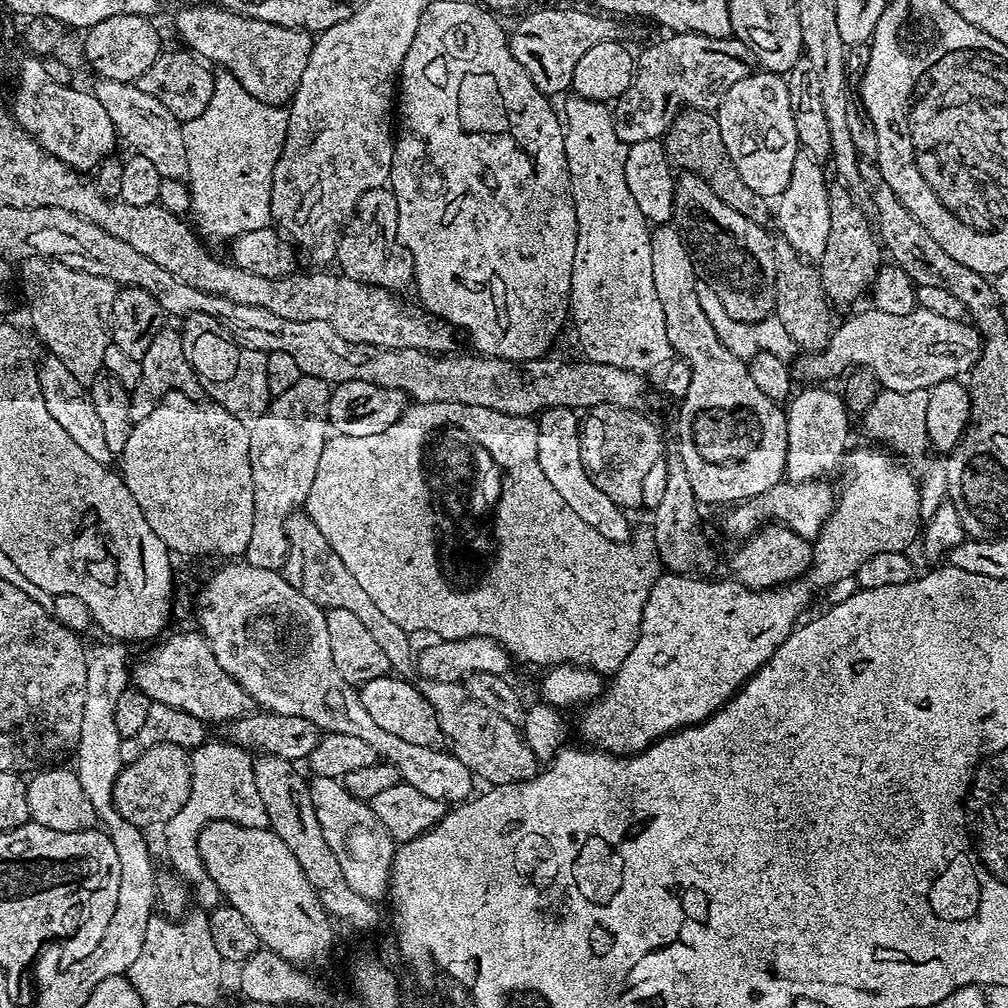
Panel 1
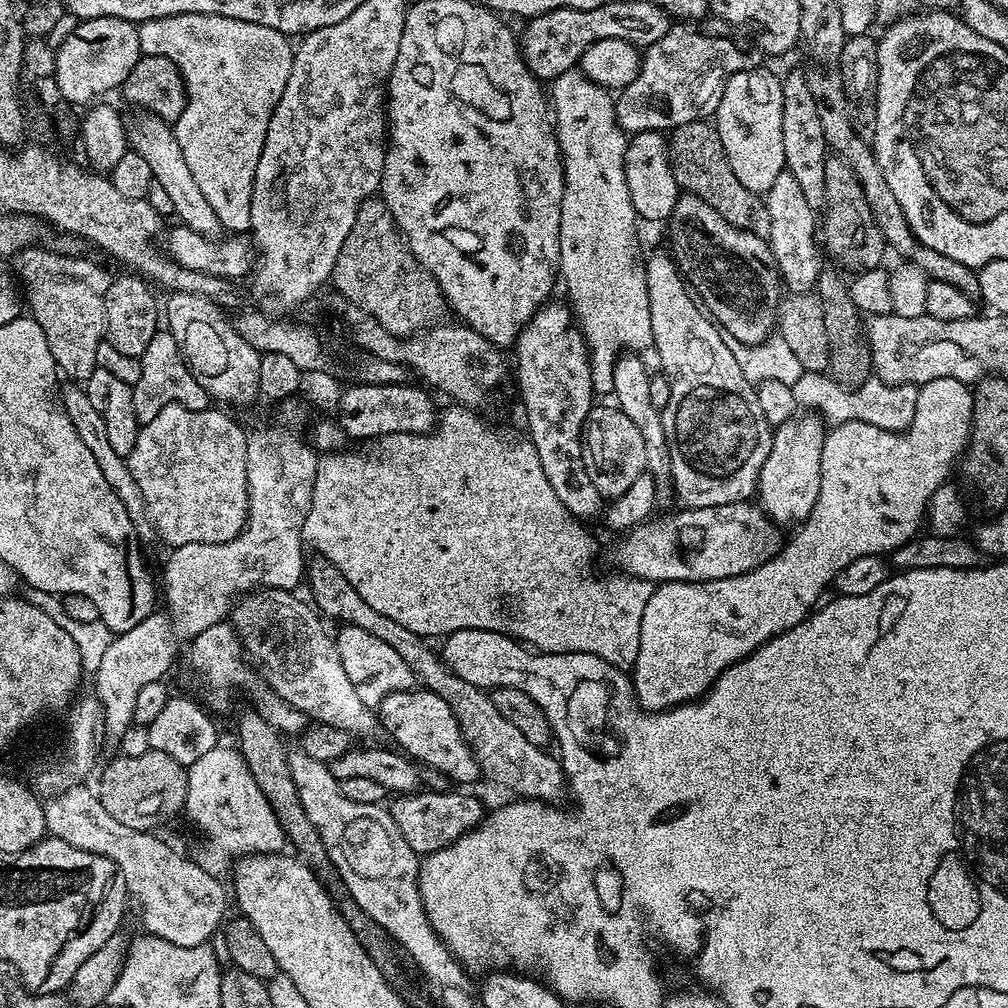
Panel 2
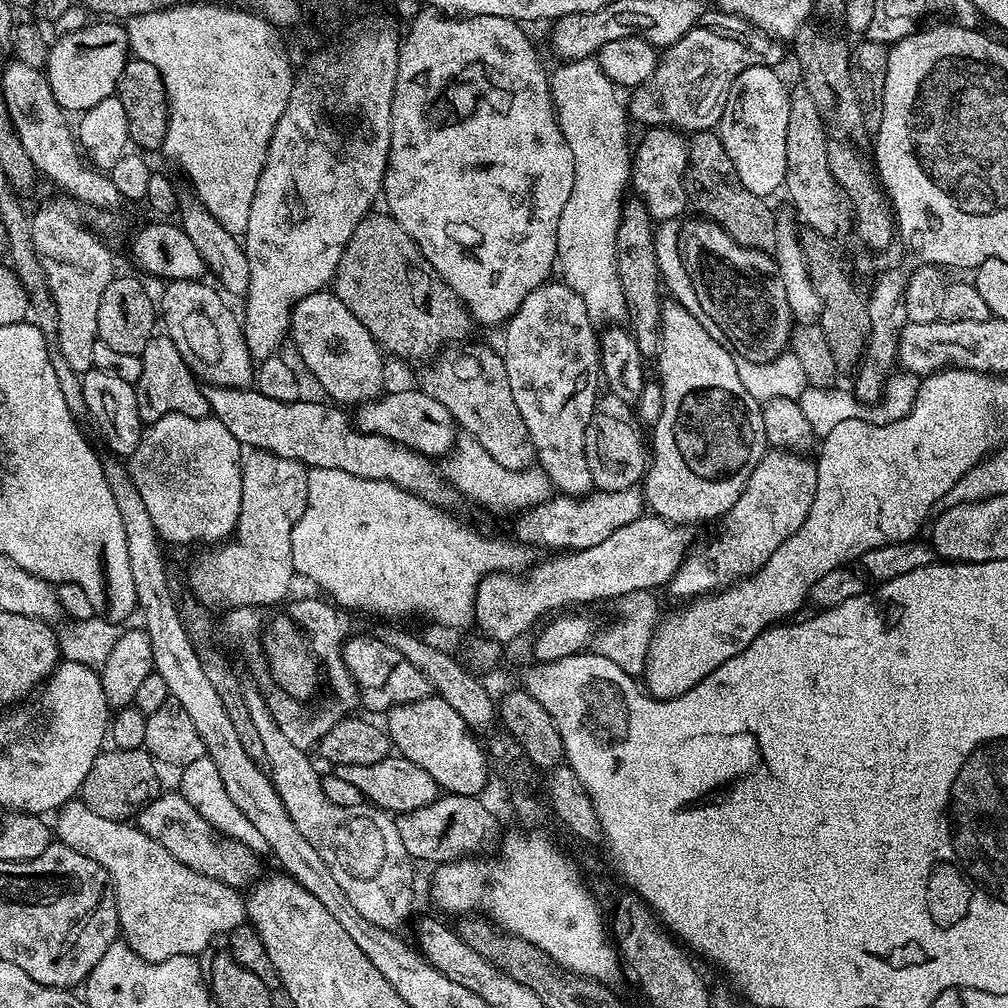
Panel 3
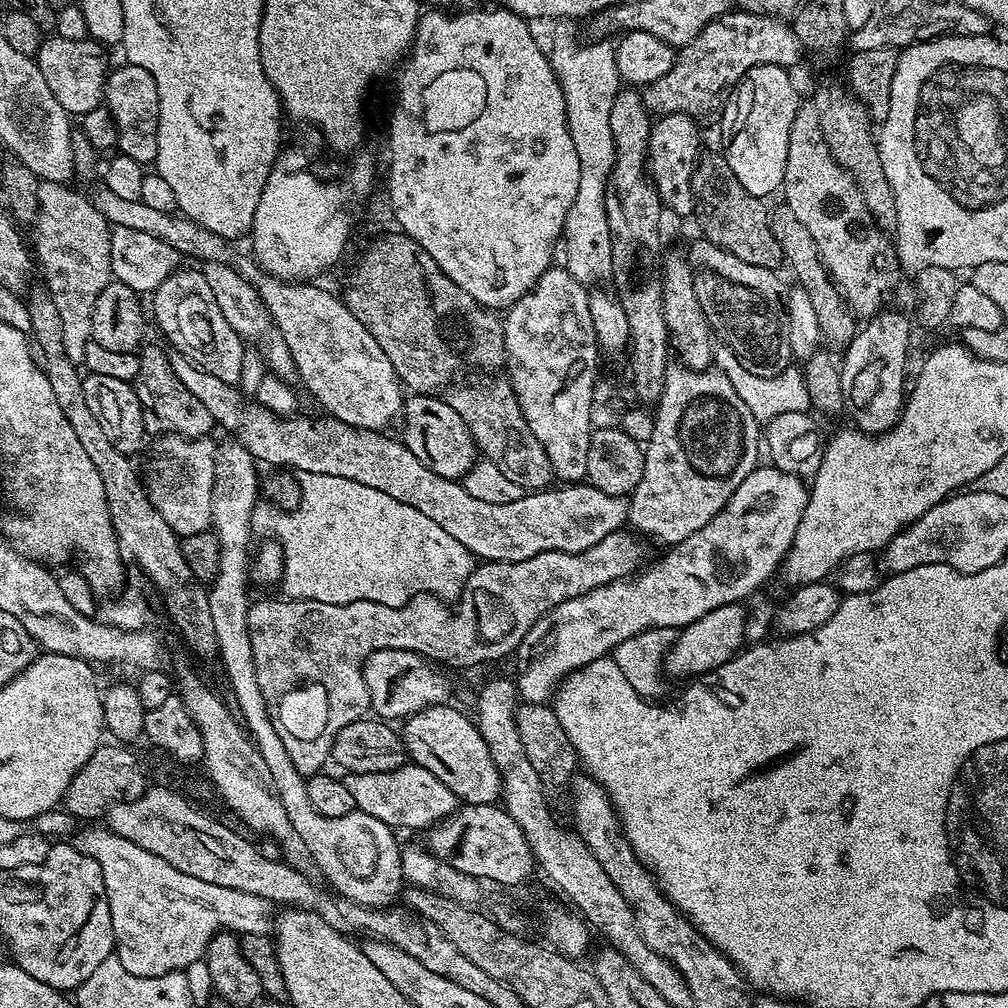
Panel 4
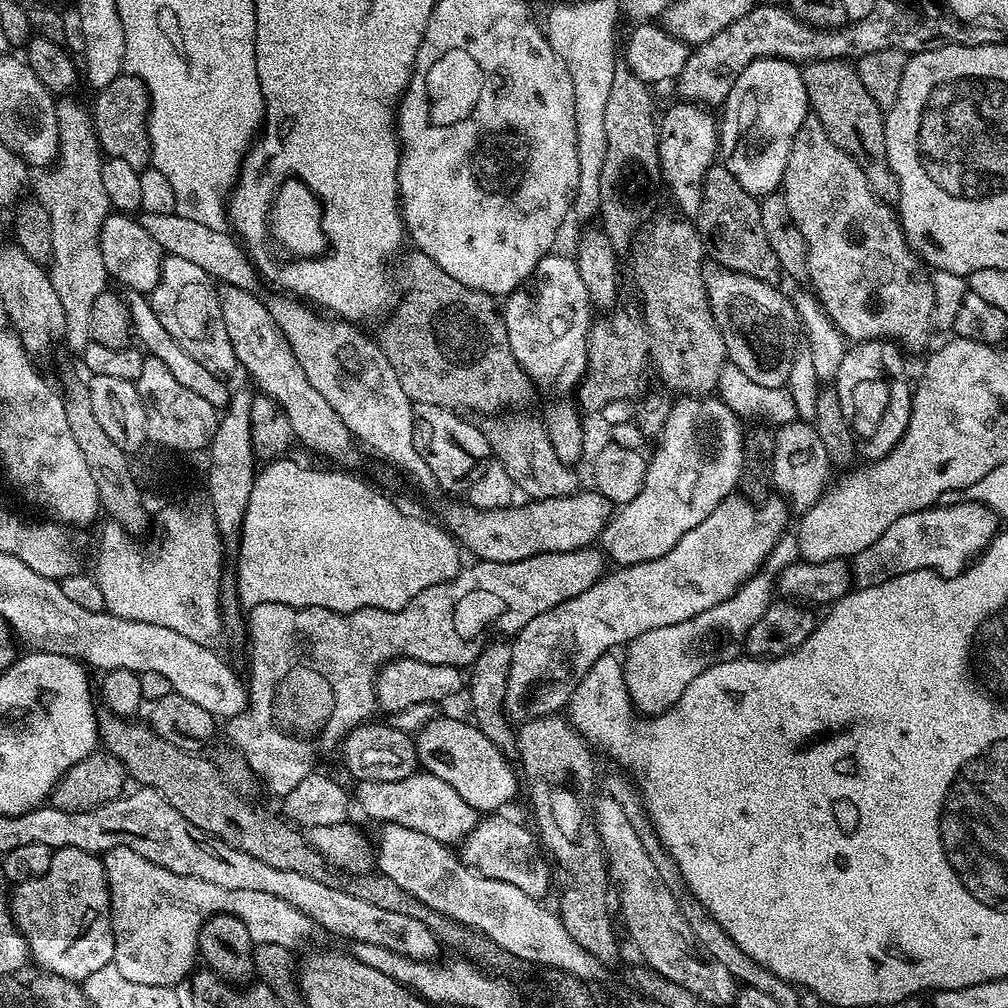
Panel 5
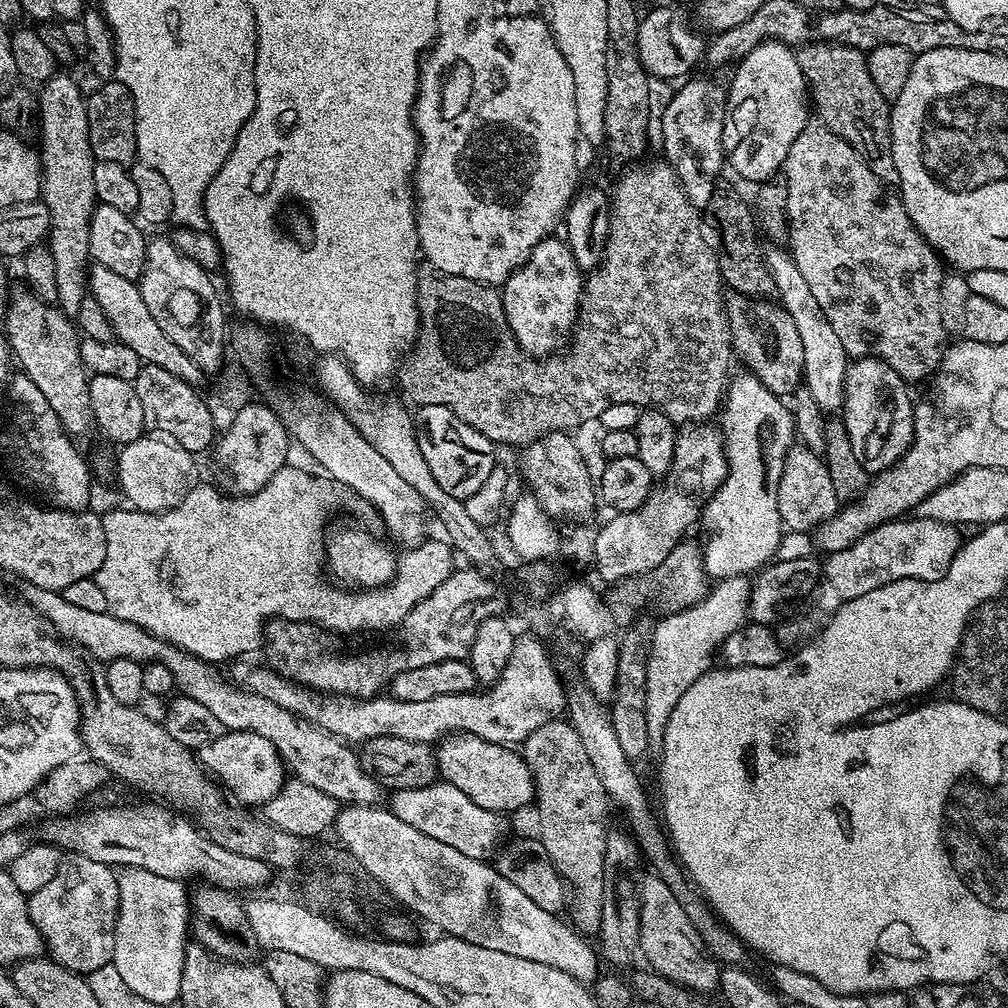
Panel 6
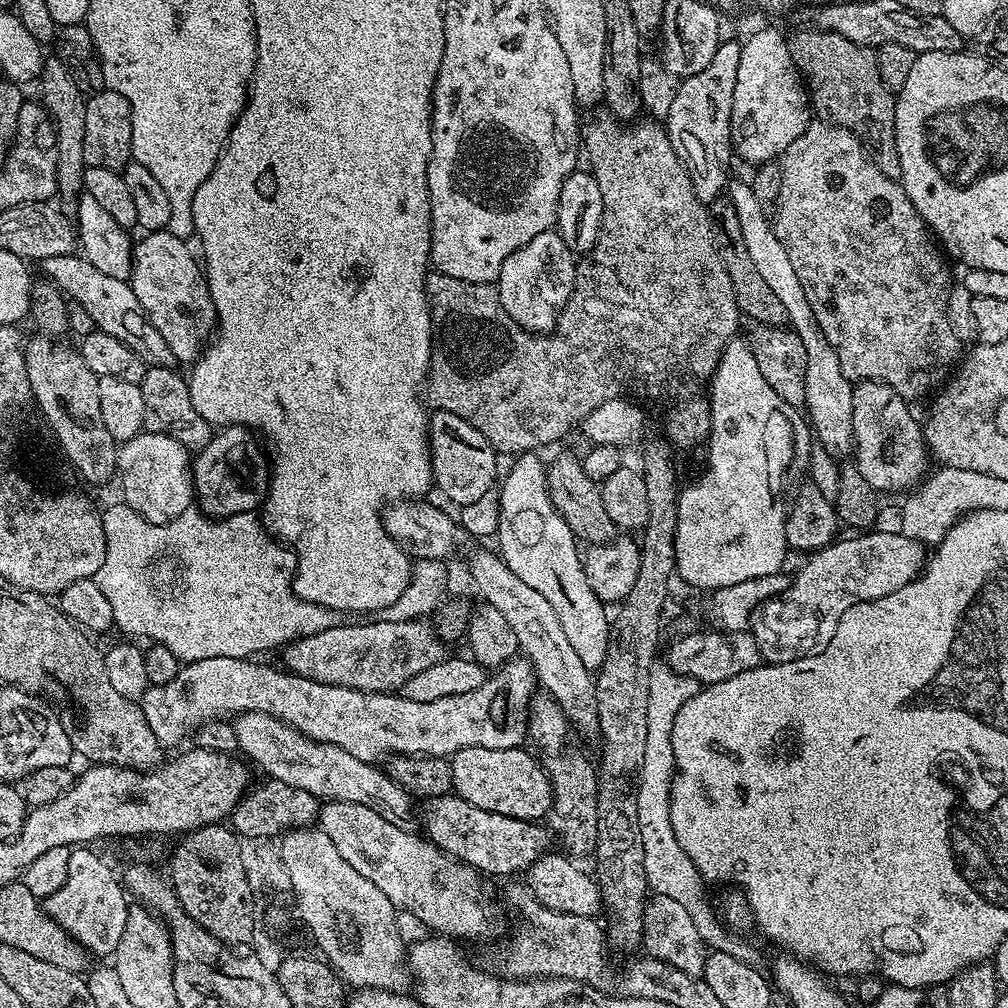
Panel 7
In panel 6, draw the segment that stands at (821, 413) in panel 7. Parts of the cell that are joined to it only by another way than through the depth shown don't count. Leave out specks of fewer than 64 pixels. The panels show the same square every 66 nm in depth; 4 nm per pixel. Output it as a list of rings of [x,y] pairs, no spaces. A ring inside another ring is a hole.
[[[772,246],[762,256],[762,263],[768,268],[770,278],[776,287],[774,296],[780,307],[794,318],[794,326],[798,330],[800,341],[802,341],[802,362],[804,363],[803,387],[808,388],[814,402],[825,414],[836,414],[844,406],[844,383],[848,373],[850,358],[834,334],[830,322],[826,322],[826,314],[822,314],[822,306],[814,299],[810,286],[802,278],[798,266],[792,261],[791,255],[783,247]]]

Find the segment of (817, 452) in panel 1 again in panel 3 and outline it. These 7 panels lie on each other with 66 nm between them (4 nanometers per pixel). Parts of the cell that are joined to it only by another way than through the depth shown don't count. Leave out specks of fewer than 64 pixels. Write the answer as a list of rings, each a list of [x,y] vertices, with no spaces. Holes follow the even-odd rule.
[[[769,450],[754,466],[738,502],[719,521],[720,533],[705,548],[693,547],[666,585],[676,602],[710,596],[752,576],[806,522],[816,493],[816,466],[807,455],[795,451]]]

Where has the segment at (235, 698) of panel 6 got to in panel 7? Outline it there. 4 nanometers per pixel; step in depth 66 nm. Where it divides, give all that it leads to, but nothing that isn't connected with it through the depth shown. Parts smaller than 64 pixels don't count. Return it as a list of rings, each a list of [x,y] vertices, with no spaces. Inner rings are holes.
[[[241,712],[235,717],[234,727],[240,743],[239,751],[245,757],[250,756],[262,771],[268,772],[264,774],[271,779],[286,782],[286,786],[298,786],[298,790],[306,790],[324,802],[354,802],[370,807],[387,822],[401,826],[408,824],[407,820],[412,816],[413,797],[402,786],[395,784],[383,767],[362,762],[338,746],[311,740],[265,712]]]

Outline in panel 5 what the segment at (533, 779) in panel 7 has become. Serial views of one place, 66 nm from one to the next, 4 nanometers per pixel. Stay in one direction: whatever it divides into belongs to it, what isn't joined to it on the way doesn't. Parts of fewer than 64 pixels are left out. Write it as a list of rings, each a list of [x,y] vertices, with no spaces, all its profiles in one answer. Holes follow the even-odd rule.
[[[437,715],[427,726],[421,728],[414,736],[416,742],[416,753],[420,759],[419,767],[423,771],[434,774],[434,778],[442,778],[442,782],[446,782],[450,786],[454,786],[454,790],[458,790],[458,794],[462,794],[462,802],[466,802],[478,814],[496,814],[504,808],[516,796],[516,776],[518,780],[518,772],[512,764],[507,760],[505,753],[498,746],[494,746],[494,742],[490,742],[490,738],[486,738],[486,734],[482,734],[482,730],[476,727],[475,723],[464,720],[455,720],[452,716]]]

